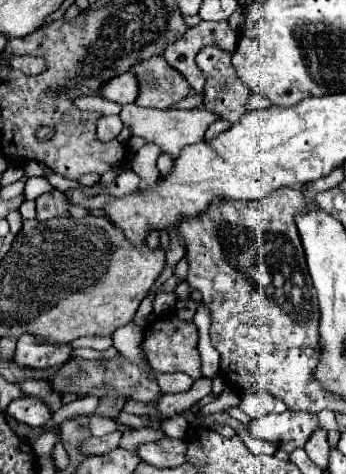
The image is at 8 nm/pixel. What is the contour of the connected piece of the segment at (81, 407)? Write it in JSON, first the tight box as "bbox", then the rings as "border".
{"bbox":[54,396,100,426],"border":[[[86,396],[82,400],[74,400],[70,404],[66,404],[62,410],[54,412],[54,426],[58,426],[62,420],[70,418],[70,416],[76,416],[76,414],[94,414],[96,408],[100,406],[100,398],[96,396]]]}

